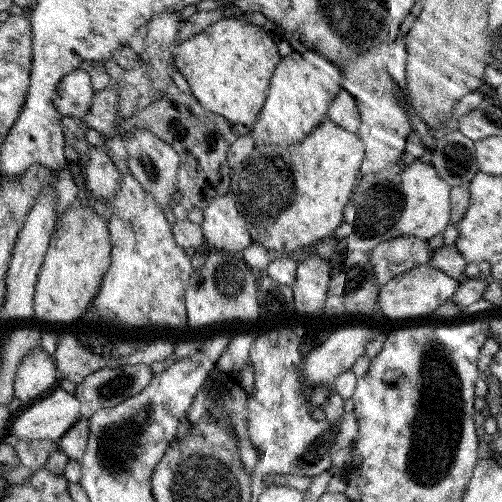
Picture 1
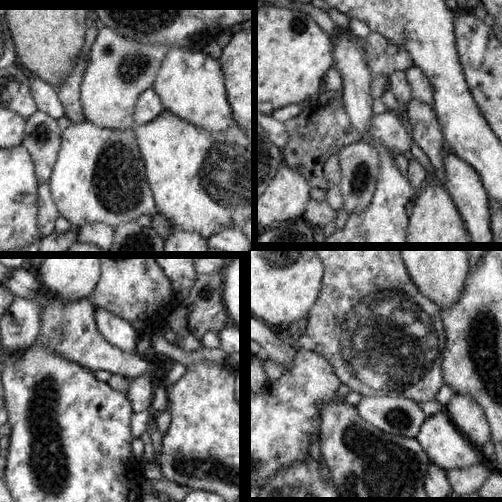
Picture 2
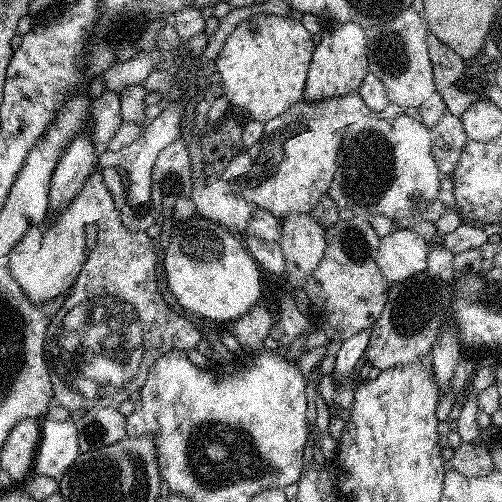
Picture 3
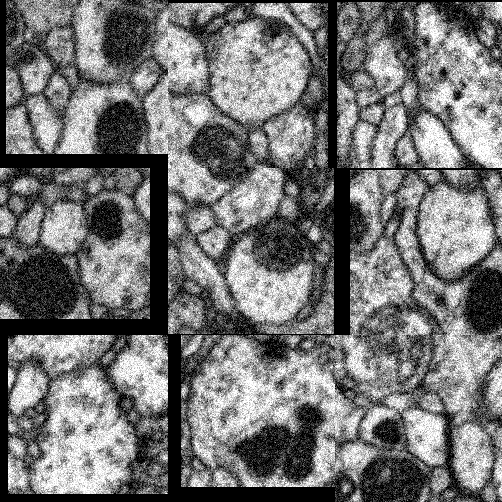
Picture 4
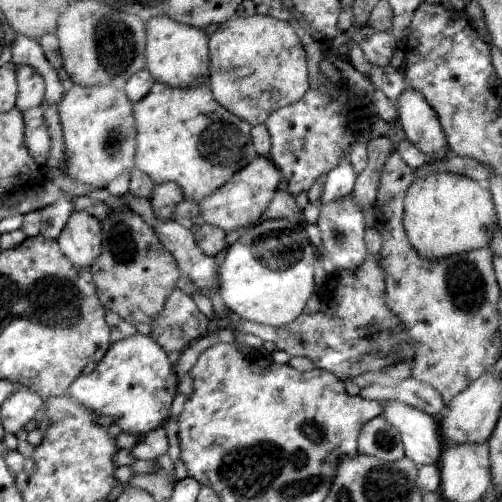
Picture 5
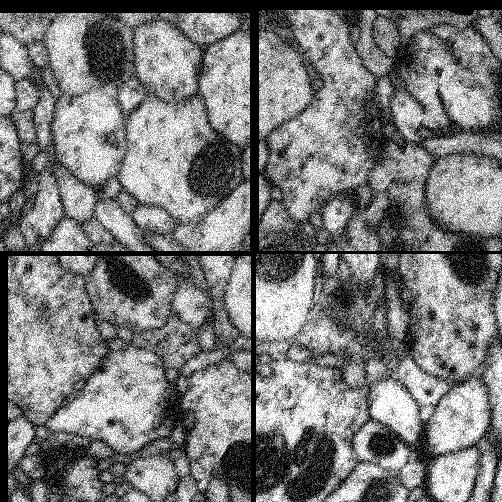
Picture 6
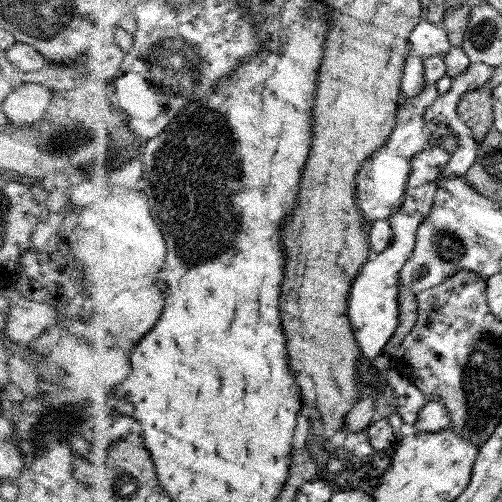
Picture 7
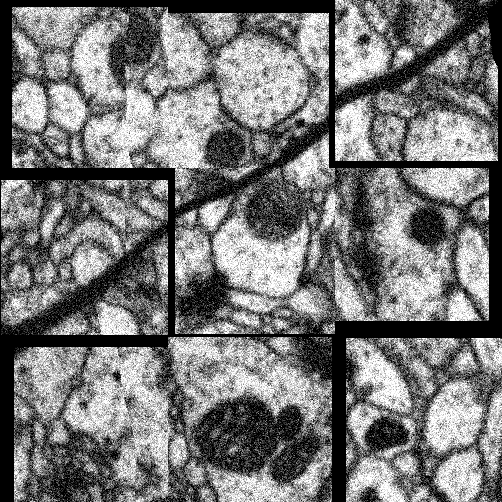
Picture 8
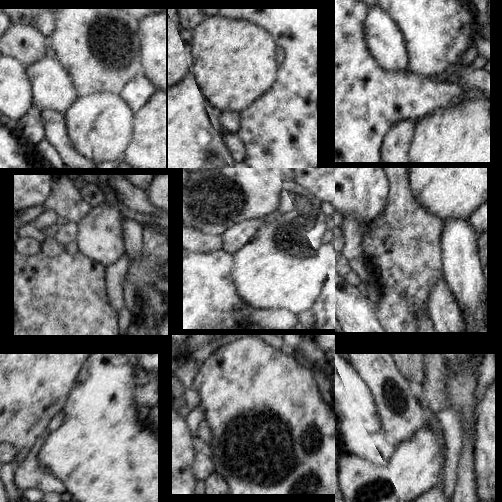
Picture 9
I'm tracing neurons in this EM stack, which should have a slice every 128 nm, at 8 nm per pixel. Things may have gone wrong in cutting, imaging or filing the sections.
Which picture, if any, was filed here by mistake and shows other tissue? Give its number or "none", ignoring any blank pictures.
7

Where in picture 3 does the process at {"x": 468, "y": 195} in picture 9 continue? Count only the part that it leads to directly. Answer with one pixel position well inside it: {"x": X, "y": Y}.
{"x": 47, "y": 257}

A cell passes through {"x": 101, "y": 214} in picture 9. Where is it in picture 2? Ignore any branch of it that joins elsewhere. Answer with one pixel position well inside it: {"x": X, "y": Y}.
{"x": 72, "y": 271}

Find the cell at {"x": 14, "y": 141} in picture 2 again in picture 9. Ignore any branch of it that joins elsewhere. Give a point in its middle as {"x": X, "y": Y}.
{"x": 7, "y": 88}

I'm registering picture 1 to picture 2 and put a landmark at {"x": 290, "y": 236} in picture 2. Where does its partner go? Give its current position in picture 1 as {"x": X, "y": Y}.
{"x": 227, "y": 261}

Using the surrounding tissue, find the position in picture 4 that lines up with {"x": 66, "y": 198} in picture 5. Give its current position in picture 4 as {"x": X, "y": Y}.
{"x": 48, "y": 182}

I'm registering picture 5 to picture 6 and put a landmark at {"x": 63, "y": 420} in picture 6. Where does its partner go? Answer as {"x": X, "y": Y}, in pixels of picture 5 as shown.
{"x": 63, "y": 405}

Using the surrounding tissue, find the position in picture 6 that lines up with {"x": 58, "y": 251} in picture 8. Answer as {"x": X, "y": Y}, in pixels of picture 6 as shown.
{"x": 30, "y": 218}

